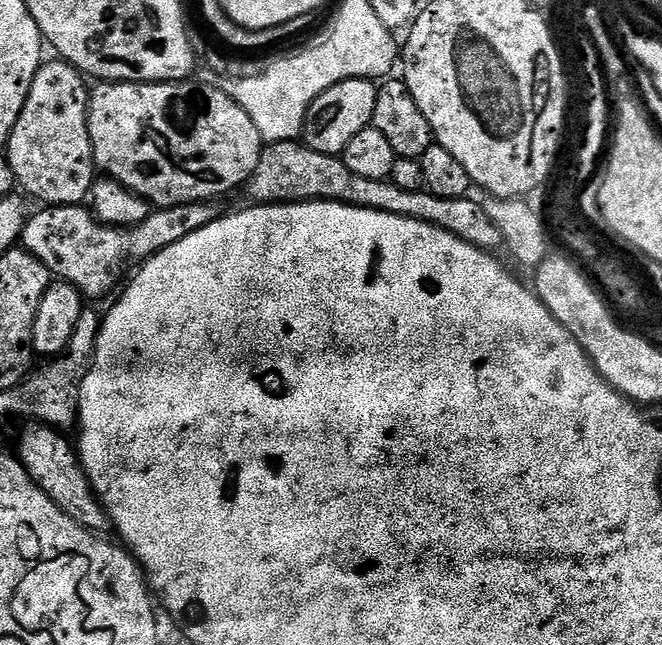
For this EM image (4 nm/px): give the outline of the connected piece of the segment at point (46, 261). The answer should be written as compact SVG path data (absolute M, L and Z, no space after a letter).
M203 200L156 208L149 211L145 220L131 226L102 224L91 207L84 204L44 206L39 209L41 212L33 211L29 215L18 244L25 252L38 258L38 262L42 262L57 281L73 284L81 296L92 301L106 295L119 282L124 267L131 260L149 260L155 252L174 246L174 242L182 242L186 234L194 234L194 230L219 220L226 212L222 205L220 200Z

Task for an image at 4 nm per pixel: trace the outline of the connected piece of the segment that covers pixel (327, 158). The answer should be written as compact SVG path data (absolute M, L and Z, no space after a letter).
M283 140L277 144L269 143L260 156L256 173L249 178L246 193L253 205L261 204L298 204L305 200L329 200L339 204L349 204L355 208L369 208L386 214L398 214L406 218L421 220L452 232L458 238L470 242L476 248L496 250L503 245L504 239L494 226L494 222L484 212L483 207L475 204L472 198L447 200L438 198L426 190L411 192L393 184L391 179L375 180L354 174L350 166L340 156L322 154L309 148L303 142Z

